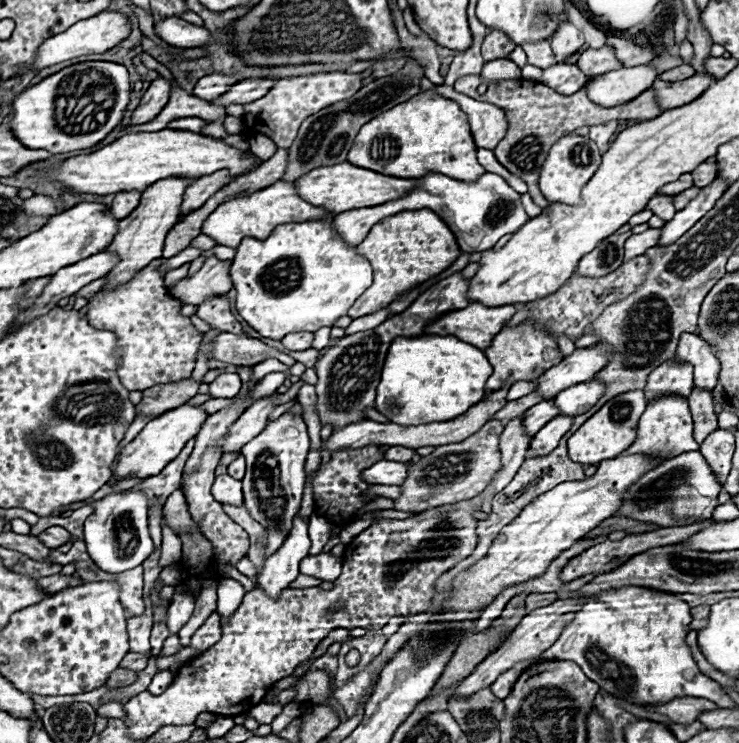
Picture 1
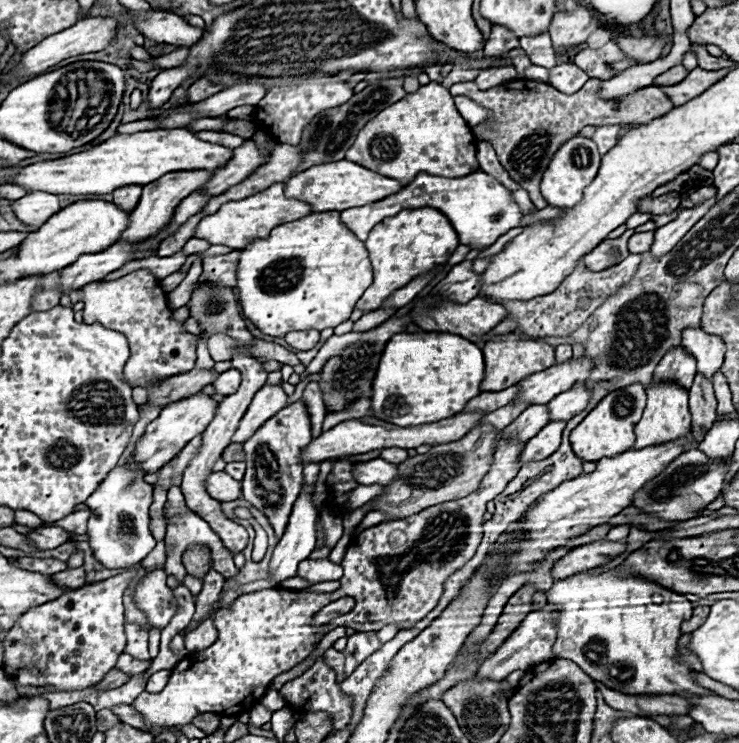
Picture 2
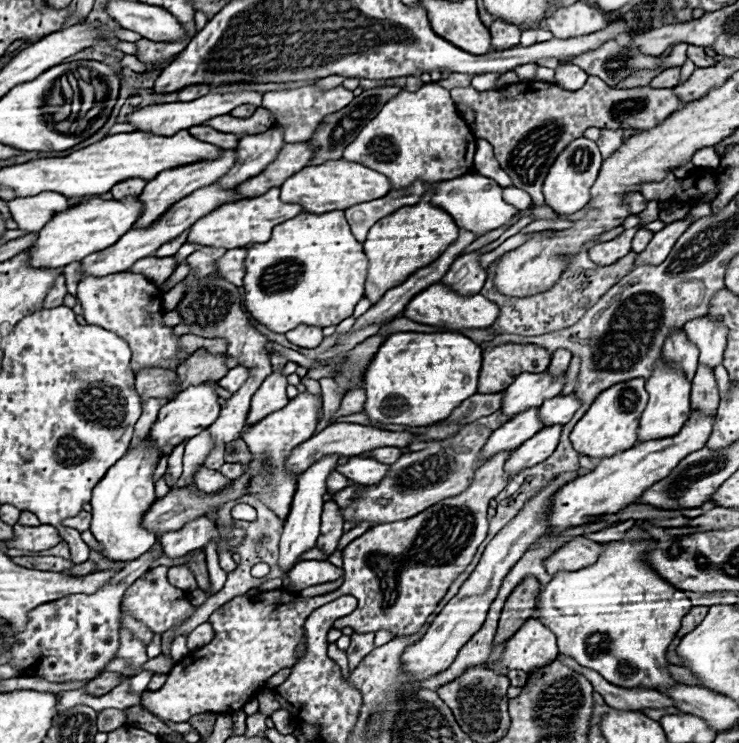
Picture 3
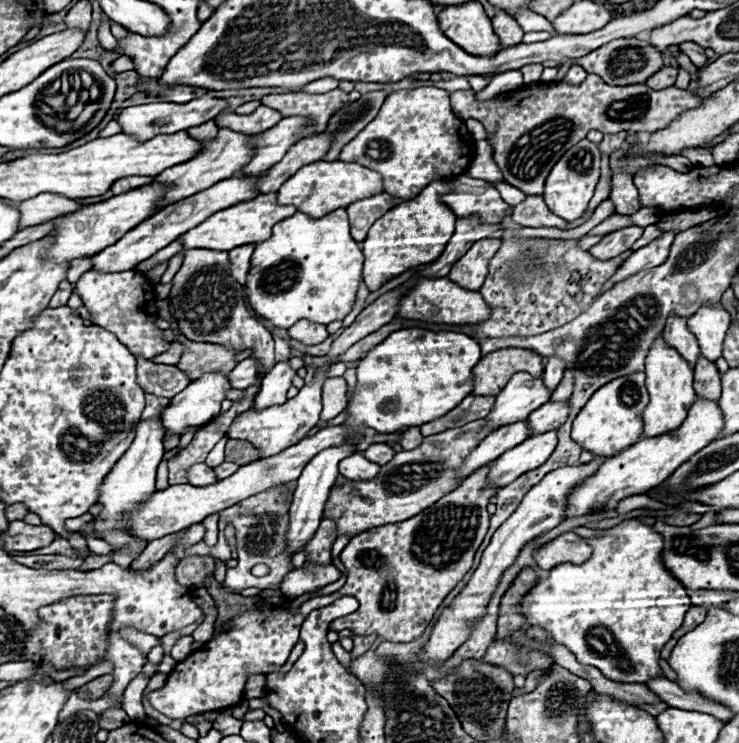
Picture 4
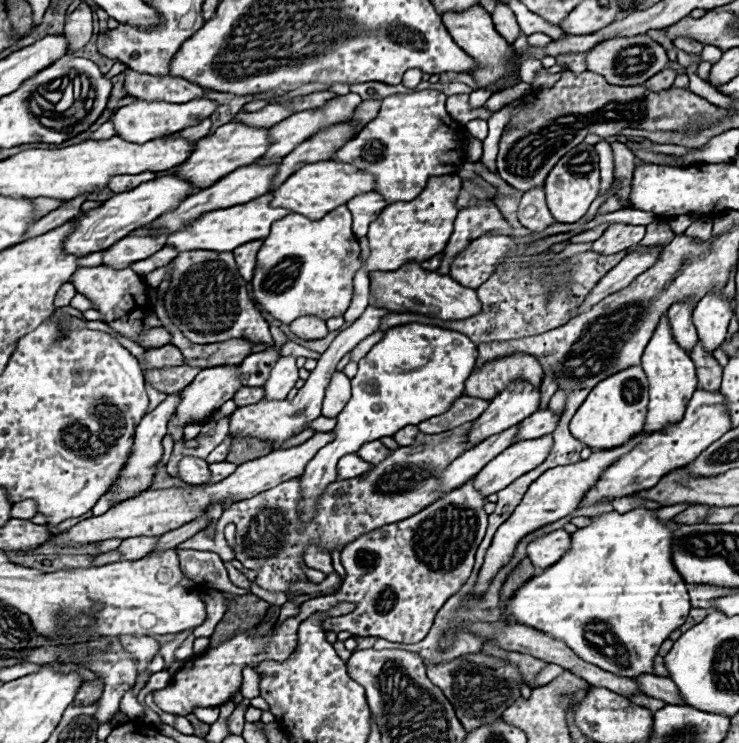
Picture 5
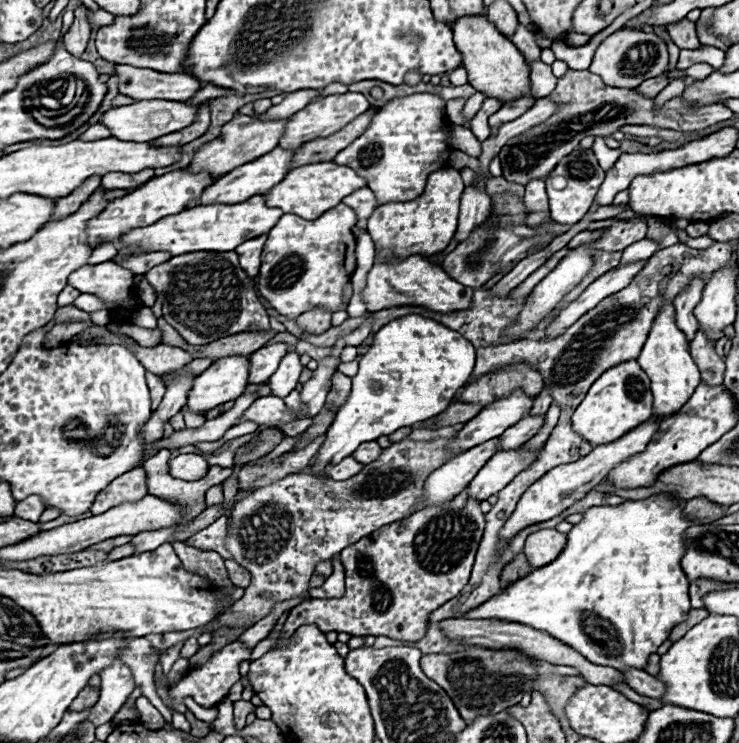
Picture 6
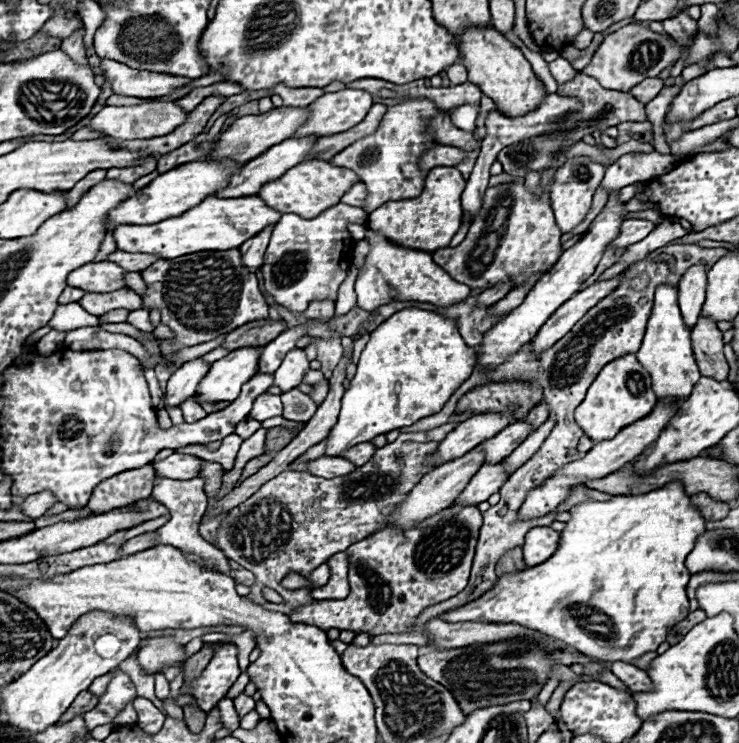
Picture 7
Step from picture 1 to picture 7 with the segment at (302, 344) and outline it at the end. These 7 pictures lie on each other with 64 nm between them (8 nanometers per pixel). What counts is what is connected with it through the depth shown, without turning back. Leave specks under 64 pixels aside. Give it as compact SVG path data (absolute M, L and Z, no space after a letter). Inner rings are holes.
M312 300L306 310L306 318L314 322L328 322L334 314L334 302L332 300Z

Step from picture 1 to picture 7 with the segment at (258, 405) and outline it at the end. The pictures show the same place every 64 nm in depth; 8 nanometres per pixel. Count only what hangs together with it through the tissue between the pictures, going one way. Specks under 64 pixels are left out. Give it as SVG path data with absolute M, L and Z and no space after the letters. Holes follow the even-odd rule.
M294 348L292 352L286 354L284 362L274 372L274 384L282 388L282 392L288 392L298 384L302 384L302 378L306 376L308 370L310 370L310 360L306 358L306 350Z

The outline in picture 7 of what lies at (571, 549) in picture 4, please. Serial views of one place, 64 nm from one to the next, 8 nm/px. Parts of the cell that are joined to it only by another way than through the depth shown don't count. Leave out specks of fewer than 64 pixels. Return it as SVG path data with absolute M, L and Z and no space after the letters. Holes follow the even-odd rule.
M536 526L526 534L524 542L524 564L534 566L542 564L546 558L554 554L558 546L558 532L548 526Z

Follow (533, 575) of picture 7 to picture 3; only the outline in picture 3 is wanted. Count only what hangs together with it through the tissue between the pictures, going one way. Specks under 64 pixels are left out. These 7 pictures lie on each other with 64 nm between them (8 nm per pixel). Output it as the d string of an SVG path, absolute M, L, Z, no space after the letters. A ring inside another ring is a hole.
M630 528L630 530L626 530L626 534L624 534L624 538L622 540L616 540L616 542L604 542L602 546L604 546L604 552L600 552L600 556L598 556L598 560L594 562L594 564L590 564L590 566L586 566L586 568L580 568L580 570L562 570L562 572L556 572L554 576L552 576L552 580L546 584L546 586L542 586L540 588L540 594L538 594L538 598L536 598L536 608L534 608L534 612L538 612L540 616L538 616L538 620L542 622L542 624L546 624L554 634L556 634L556 638L558 638L558 650L562 652L562 654L566 654L566 656L572 656L580 666L586 666L586 668L592 668L592 670L596 670L596 672L600 672L610 684L616 684L616 686L622 686L622 688L660 688L660 686L674 686L676 682L670 678L670 674L668 674L668 670L666 670L666 666L668 666L668 660L666 660L666 648L670 646L670 642L674 640L674 636L676 636L676 632L678 632L678 628L680 628L680 620L686 616L686 612L690 612L690 608L692 608L692 604L690 604L690 600L686 598L686 594L682 592L682 590L678 590L678 588L674 588L672 584L668 584L656 570L652 570L652 566L648 564L648 560L646 560L646 554L648 554L648 550L650 550L650 542L652 544L656 544L654 542L654 538L642 538L646 532L642 530L642 528Z

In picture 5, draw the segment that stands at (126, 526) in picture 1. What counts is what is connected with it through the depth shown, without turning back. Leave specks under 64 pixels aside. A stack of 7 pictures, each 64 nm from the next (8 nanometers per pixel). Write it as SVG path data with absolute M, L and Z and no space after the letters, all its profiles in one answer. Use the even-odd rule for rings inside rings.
M180 392L176 394L168 394L166 400L156 408L152 410L150 414L144 416L144 420L138 424L136 428L136 438L134 438L134 450L132 450L132 456L128 458L126 462L126 468L120 472L120 476L116 478L116 482L120 480L120 492L118 492L118 502L122 500L128 500L132 498L134 494L140 494L144 490L150 488L152 484L152 476L154 476L154 464L162 458L162 438L166 434L166 424L170 420L170 416L176 412L176 406L180 404Z

